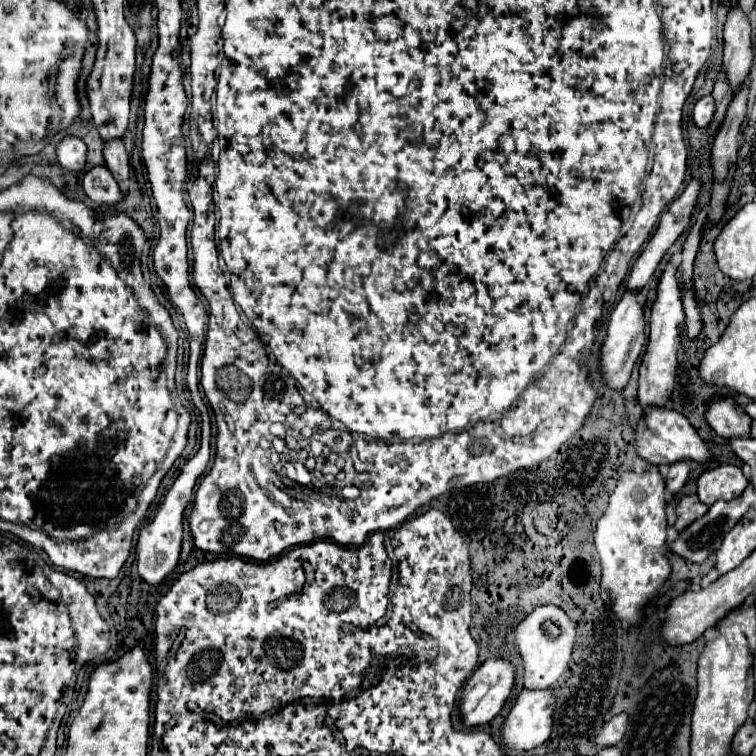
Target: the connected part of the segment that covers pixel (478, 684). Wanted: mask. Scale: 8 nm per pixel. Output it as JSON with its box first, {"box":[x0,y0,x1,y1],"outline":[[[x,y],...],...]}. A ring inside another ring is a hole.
{"box":[459,657,515,725],"outline":[[[495,657],[495,659],[487,659],[467,681],[463,695],[461,695],[461,703],[459,703],[459,713],[463,717],[465,725],[485,725],[489,723],[505,705],[505,701],[511,695],[511,689],[515,685],[515,665],[507,659]]]}

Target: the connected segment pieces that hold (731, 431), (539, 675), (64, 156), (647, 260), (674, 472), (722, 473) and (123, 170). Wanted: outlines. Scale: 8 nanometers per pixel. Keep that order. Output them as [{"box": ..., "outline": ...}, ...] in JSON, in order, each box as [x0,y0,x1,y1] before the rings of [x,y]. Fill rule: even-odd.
[{"box":[707,399,753,439],"outline":[[[715,399],[707,411],[707,423],[723,439],[749,437],[749,427],[753,419],[745,409],[737,407],[733,399]]]},{"box":[515,605,575,689],"outline":[[[541,605],[537,607],[533,613],[529,613],[515,631],[515,645],[523,657],[523,667],[525,667],[525,675],[523,675],[523,683],[529,689],[547,689],[551,687],[567,669],[569,665],[569,655],[573,651],[573,643],[575,643],[575,625],[569,619],[569,615],[555,605]],[[551,621],[555,623],[561,633],[559,637],[549,637],[543,629],[543,623]]]},{"box":[57,135,87,171],"outline":[[[65,135],[57,143],[57,161],[67,171],[81,171],[85,165],[85,155],[87,145],[75,135]]]},{"box":[627,177,703,291],"outline":[[[697,177],[691,179],[691,183],[681,193],[681,197],[677,197],[671,203],[671,207],[663,213],[657,231],[647,241],[643,253],[639,255],[639,259],[635,261],[635,265],[631,269],[627,289],[639,291],[641,287],[645,287],[649,283],[649,277],[655,273],[661,257],[681,237],[681,233],[691,225],[691,215],[699,201],[701,189],[703,189],[703,181]]]},{"box":[667,461,689,495],"outline":[[[679,461],[679,463],[673,463],[673,465],[669,467],[667,489],[671,491],[671,495],[677,495],[677,493],[685,487],[687,475],[689,475],[689,465],[687,465],[687,461]]]},{"box":[697,465,749,505],"outline":[[[719,465],[711,471],[705,471],[699,479],[697,479],[697,487],[699,487],[699,499],[707,505],[713,505],[719,499],[731,501],[735,497],[739,497],[745,487],[749,485],[747,477],[743,475],[741,467],[737,465]]]},{"box":[103,139,129,193],"outline":[[[121,139],[103,141],[103,157],[105,157],[107,169],[117,179],[121,191],[127,193],[127,189],[129,189],[129,157],[123,147],[123,141]]]}]

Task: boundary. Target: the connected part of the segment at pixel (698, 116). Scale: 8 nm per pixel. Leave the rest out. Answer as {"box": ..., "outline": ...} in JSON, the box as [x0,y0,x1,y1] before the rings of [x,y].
{"box":[693,97,713,127],"outline":[[[701,97],[693,109],[693,121],[697,127],[707,127],[713,119],[713,97]]]}

